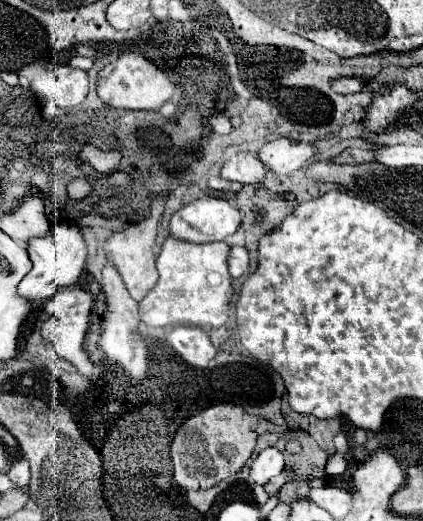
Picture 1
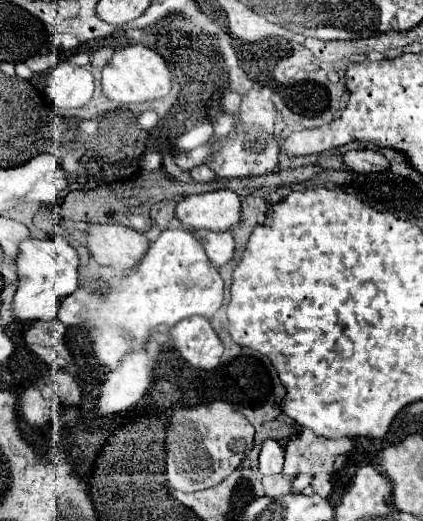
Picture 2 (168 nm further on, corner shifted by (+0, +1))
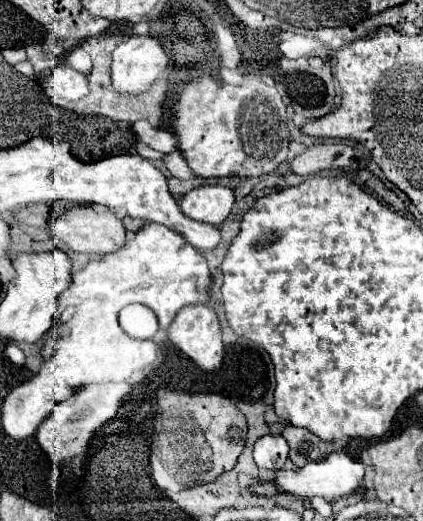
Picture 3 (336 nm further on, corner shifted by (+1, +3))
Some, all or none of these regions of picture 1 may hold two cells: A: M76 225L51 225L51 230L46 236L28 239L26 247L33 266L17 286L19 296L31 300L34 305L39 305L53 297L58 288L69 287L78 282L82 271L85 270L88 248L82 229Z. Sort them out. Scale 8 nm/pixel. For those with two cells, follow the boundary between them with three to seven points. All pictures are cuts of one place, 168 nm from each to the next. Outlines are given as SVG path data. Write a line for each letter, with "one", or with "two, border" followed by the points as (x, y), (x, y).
A: one

